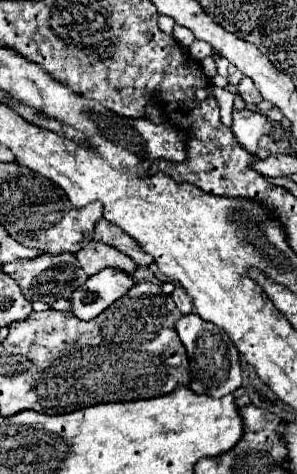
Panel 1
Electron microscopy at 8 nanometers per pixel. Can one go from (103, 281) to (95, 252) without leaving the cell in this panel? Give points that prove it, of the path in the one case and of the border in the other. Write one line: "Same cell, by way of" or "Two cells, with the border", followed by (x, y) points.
Two cells, with the border (89, 277), (106, 268), (117, 268), (130, 276), (134, 276)

